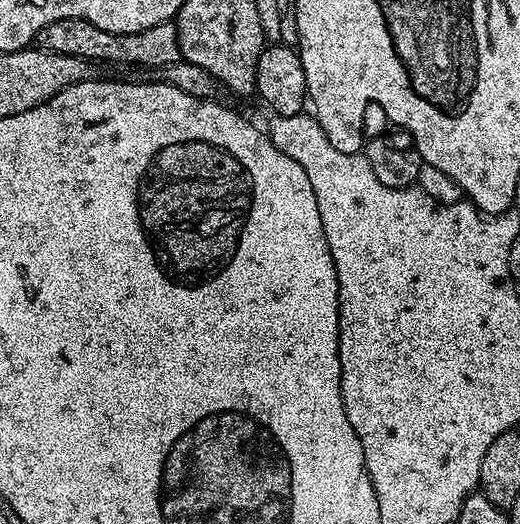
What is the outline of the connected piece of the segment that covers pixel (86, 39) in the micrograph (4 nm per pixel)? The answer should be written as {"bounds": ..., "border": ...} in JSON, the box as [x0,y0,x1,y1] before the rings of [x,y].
{"bounds":[39,19,182,69],"border":[[[60,19],[42,29],[39,43],[44,50],[60,55],[74,55],[100,63],[122,63],[125,67],[154,67],[160,69],[172,63],[182,62],[179,33],[176,22],[151,25],[139,33],[107,33],[99,25],[91,25],[86,19]]]}

